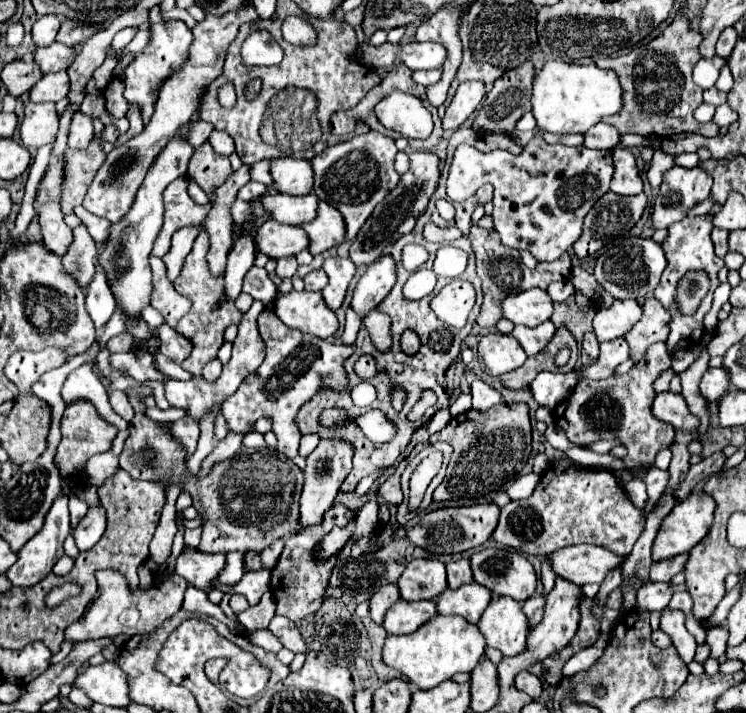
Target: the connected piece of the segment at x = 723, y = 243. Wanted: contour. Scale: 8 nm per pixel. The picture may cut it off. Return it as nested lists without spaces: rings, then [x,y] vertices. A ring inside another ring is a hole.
[[[713,228],[713,232],[711,232],[711,240],[713,240],[713,244],[715,244],[715,254],[719,256],[719,258],[723,258],[729,250],[727,250],[727,230],[719,230],[719,228]]]

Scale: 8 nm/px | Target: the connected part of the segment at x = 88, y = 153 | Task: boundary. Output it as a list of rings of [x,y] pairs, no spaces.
[[[107,125],[99,136],[94,135],[89,150],[65,150],[65,178],[61,190],[61,210],[65,214],[71,214],[75,206],[83,204],[87,186],[91,184],[91,178],[95,178],[95,170],[103,164],[105,154],[101,152],[99,139],[114,144],[119,136],[120,132],[114,125]]]

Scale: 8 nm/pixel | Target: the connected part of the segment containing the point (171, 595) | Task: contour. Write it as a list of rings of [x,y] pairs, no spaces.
[[[101,570],[101,574],[97,574],[97,584],[99,584],[99,598],[89,606],[89,610],[85,612],[83,618],[79,618],[71,626],[67,626],[67,630],[65,630],[67,642],[77,644],[77,642],[97,640],[97,638],[105,638],[105,636],[125,634],[131,638],[135,634],[147,634],[181,608],[183,592],[187,588],[187,582],[183,582],[183,578],[179,578],[177,574],[163,578],[161,572],[157,574],[153,588],[149,588],[147,592],[141,592],[141,590],[129,592],[125,578],[113,570]]]

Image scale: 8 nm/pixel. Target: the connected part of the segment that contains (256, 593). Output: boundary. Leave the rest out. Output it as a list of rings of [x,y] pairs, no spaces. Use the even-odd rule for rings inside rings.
[[[261,570],[261,572],[251,572],[251,574],[245,574],[243,580],[235,586],[217,586],[219,590],[223,592],[231,592],[231,594],[245,594],[249,604],[255,606],[261,596],[265,592],[269,592],[269,572],[267,570]]]

